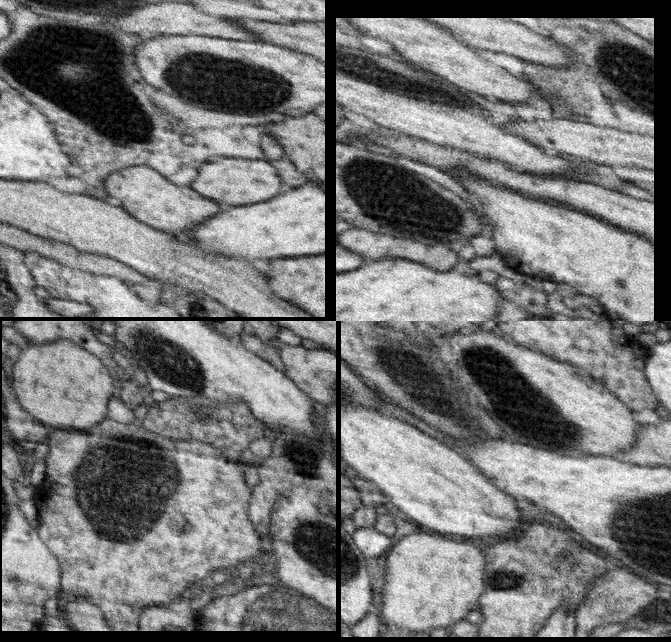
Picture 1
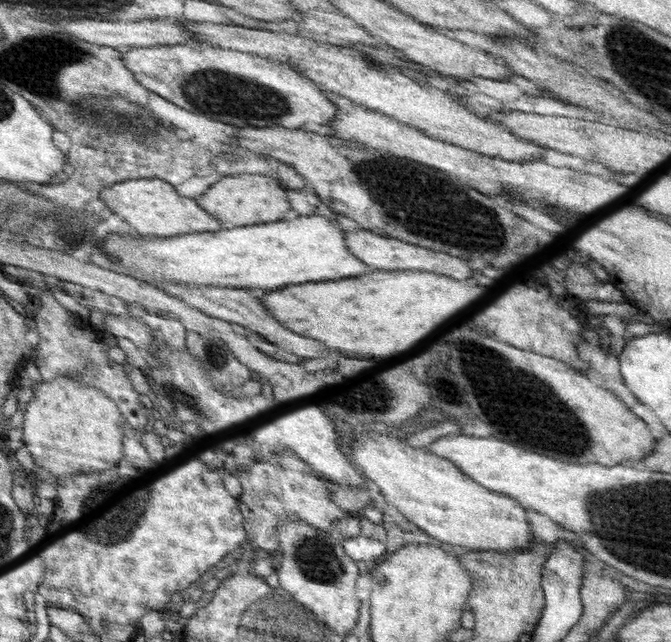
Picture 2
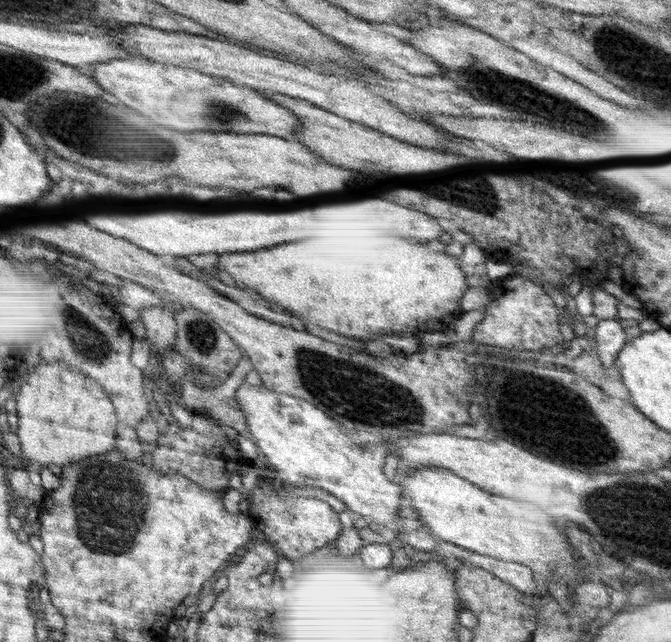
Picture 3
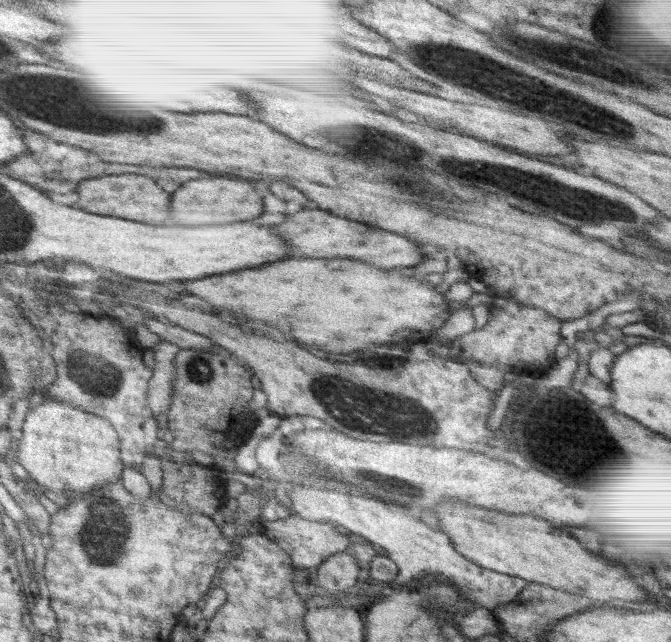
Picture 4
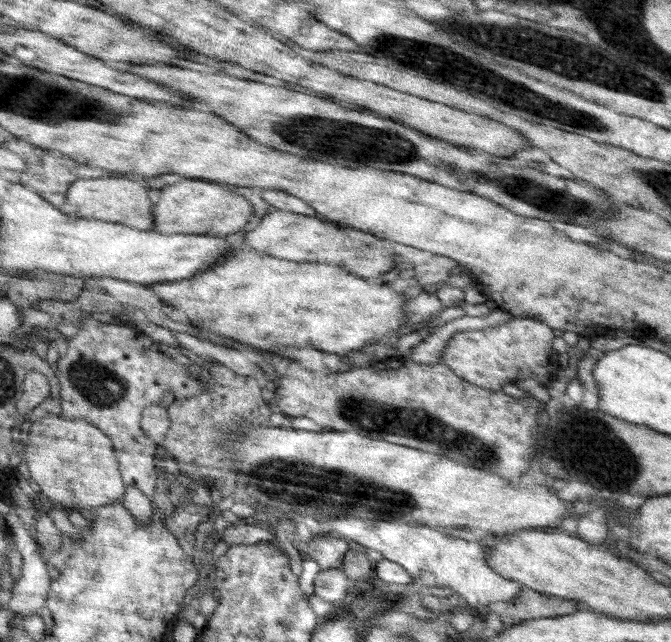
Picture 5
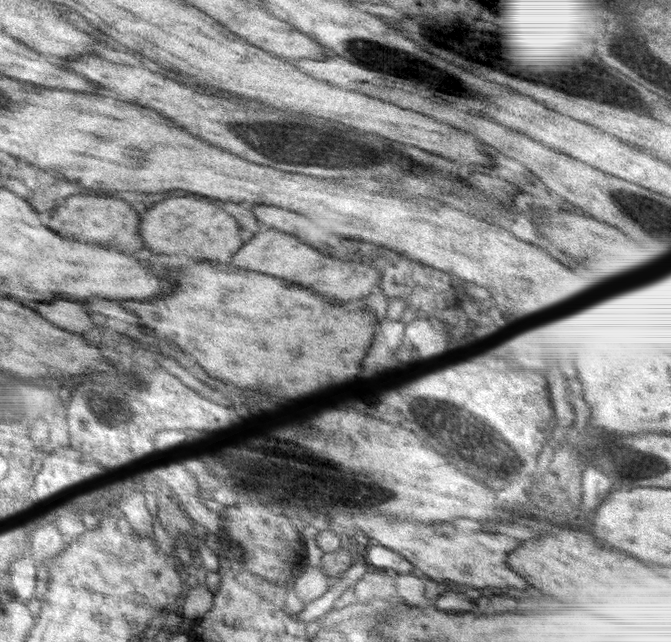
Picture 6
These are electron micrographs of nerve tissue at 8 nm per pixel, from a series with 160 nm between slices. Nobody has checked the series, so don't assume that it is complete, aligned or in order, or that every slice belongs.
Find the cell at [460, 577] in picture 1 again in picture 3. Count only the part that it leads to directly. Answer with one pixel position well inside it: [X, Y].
[412, 626]

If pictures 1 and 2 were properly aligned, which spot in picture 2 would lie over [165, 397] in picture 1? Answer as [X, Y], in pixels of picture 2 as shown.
[176, 427]

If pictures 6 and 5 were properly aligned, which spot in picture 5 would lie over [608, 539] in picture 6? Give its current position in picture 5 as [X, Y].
[611, 547]

